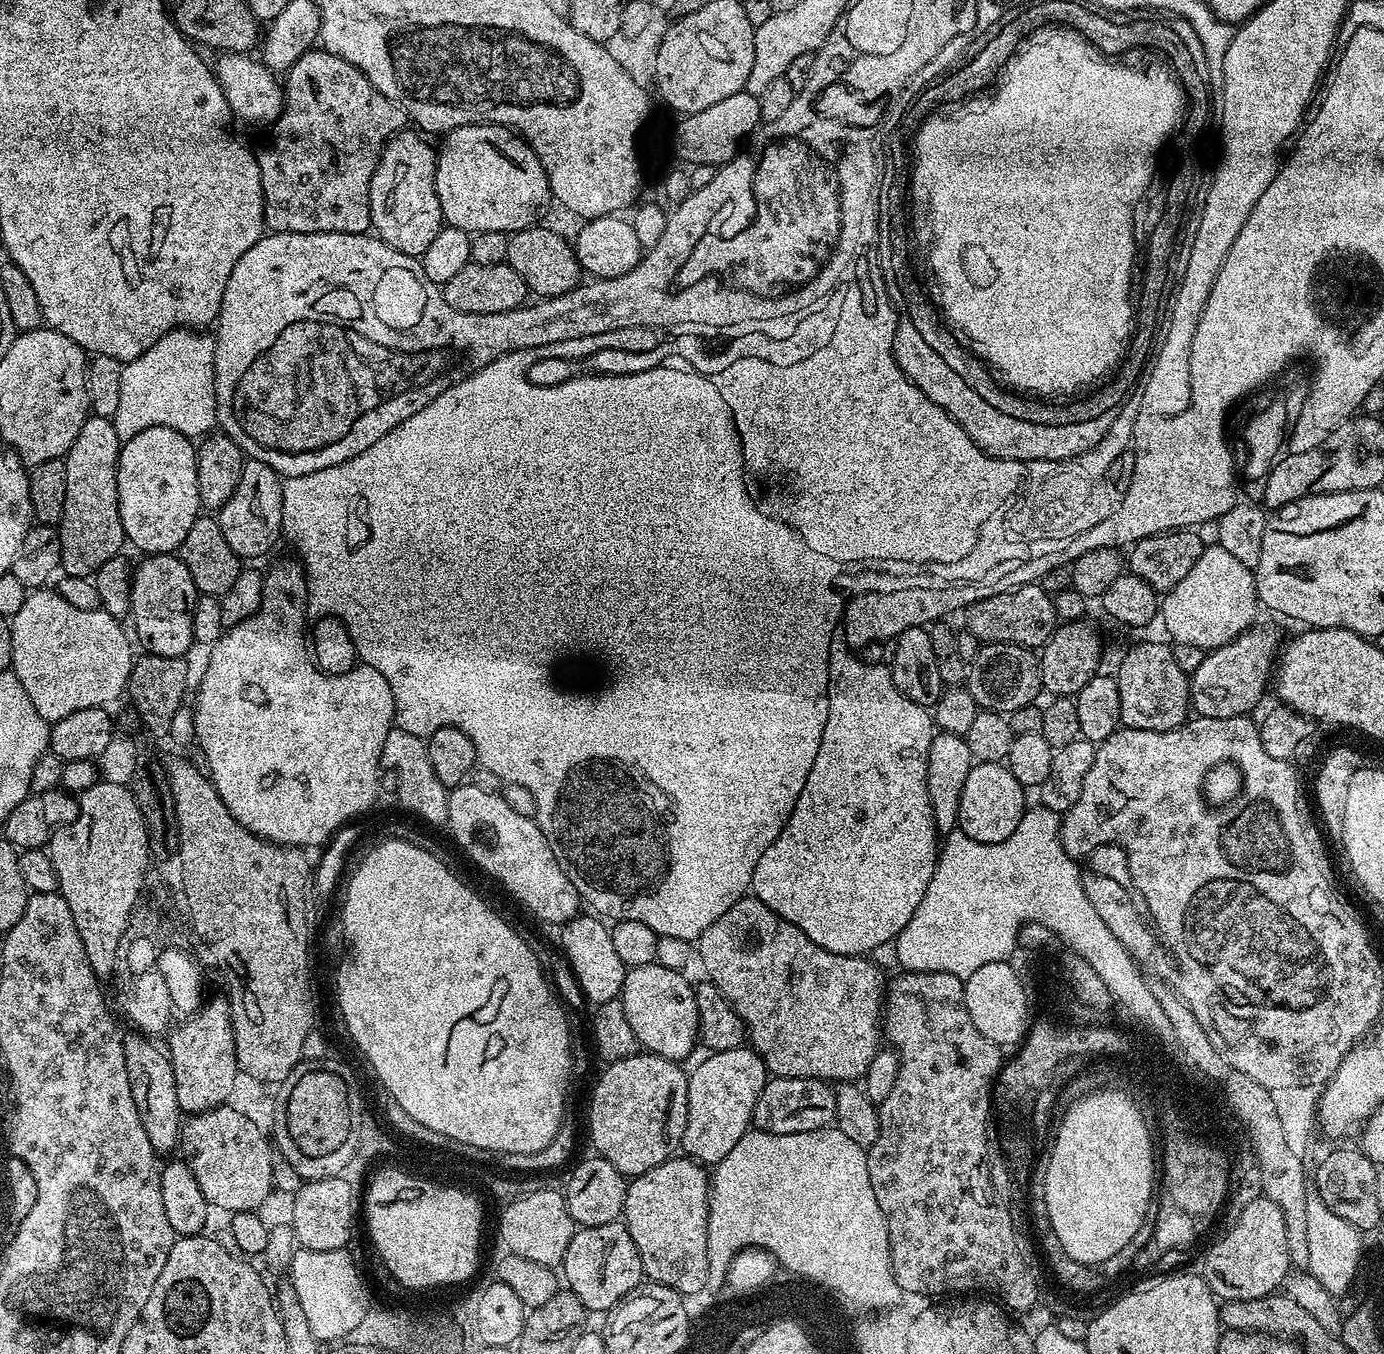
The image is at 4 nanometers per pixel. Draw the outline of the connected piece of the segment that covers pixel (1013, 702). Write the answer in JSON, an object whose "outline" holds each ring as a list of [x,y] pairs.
{"outline":[[[986,644],[980,647],[978,654],[970,661],[966,668],[966,687],[974,698],[977,709],[986,712],[1011,714],[1022,706],[1033,703],[1036,695],[1041,695],[1040,662],[1037,653],[1030,648],[1023,648],[1017,644]]]}

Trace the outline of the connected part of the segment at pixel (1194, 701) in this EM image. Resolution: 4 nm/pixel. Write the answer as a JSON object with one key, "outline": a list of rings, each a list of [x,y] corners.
{"outline":[[[1252,626],[1230,643],[1209,651],[1202,658],[1202,666],[1190,673],[1191,711],[1206,718],[1249,715],[1264,691],[1267,688],[1269,691],[1281,648],[1282,640],[1280,644],[1280,636],[1274,629]]]}

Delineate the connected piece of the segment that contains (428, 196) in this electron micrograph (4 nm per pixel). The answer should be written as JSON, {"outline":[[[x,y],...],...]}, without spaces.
{"outline":[[[408,131],[398,132],[384,145],[374,178],[370,178],[368,193],[375,235],[394,250],[419,258],[426,246],[438,238],[445,222],[436,189],[437,149],[431,148],[419,131]]]}

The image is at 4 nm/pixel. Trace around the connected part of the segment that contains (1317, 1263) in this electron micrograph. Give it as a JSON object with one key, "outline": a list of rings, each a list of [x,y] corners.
{"outline":[[[1310,1184],[1306,1194],[1306,1248],[1309,1251],[1307,1271],[1325,1286],[1328,1293],[1342,1296],[1352,1284],[1362,1258],[1360,1230],[1339,1218],[1324,1202],[1314,1184]]]}

